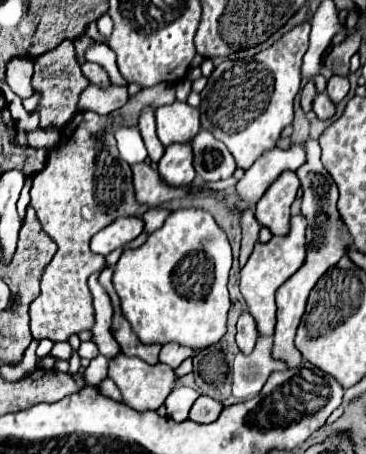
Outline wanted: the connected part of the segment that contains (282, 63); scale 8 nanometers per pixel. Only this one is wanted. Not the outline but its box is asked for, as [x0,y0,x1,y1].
[200,23,310,169]

